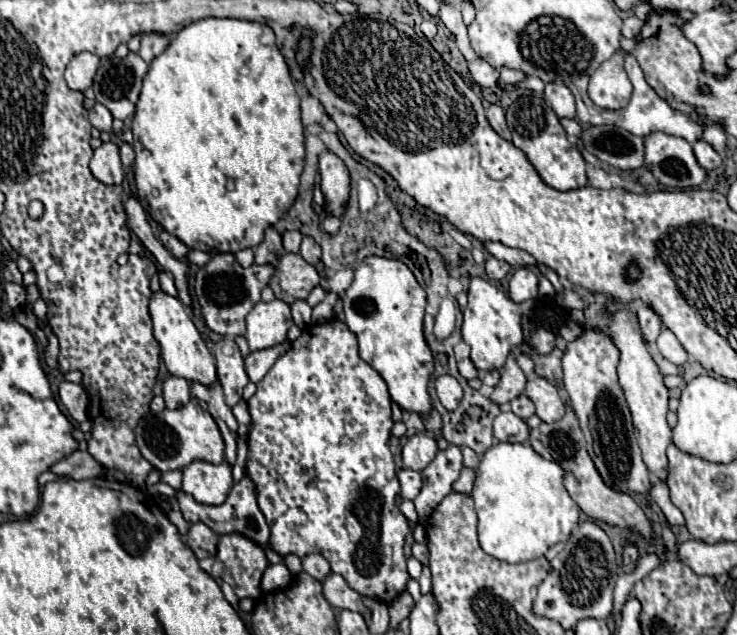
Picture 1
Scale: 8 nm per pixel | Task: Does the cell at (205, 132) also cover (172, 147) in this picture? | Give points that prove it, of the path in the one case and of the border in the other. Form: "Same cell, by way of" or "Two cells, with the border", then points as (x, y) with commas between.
Same cell, by way of (188, 138)

